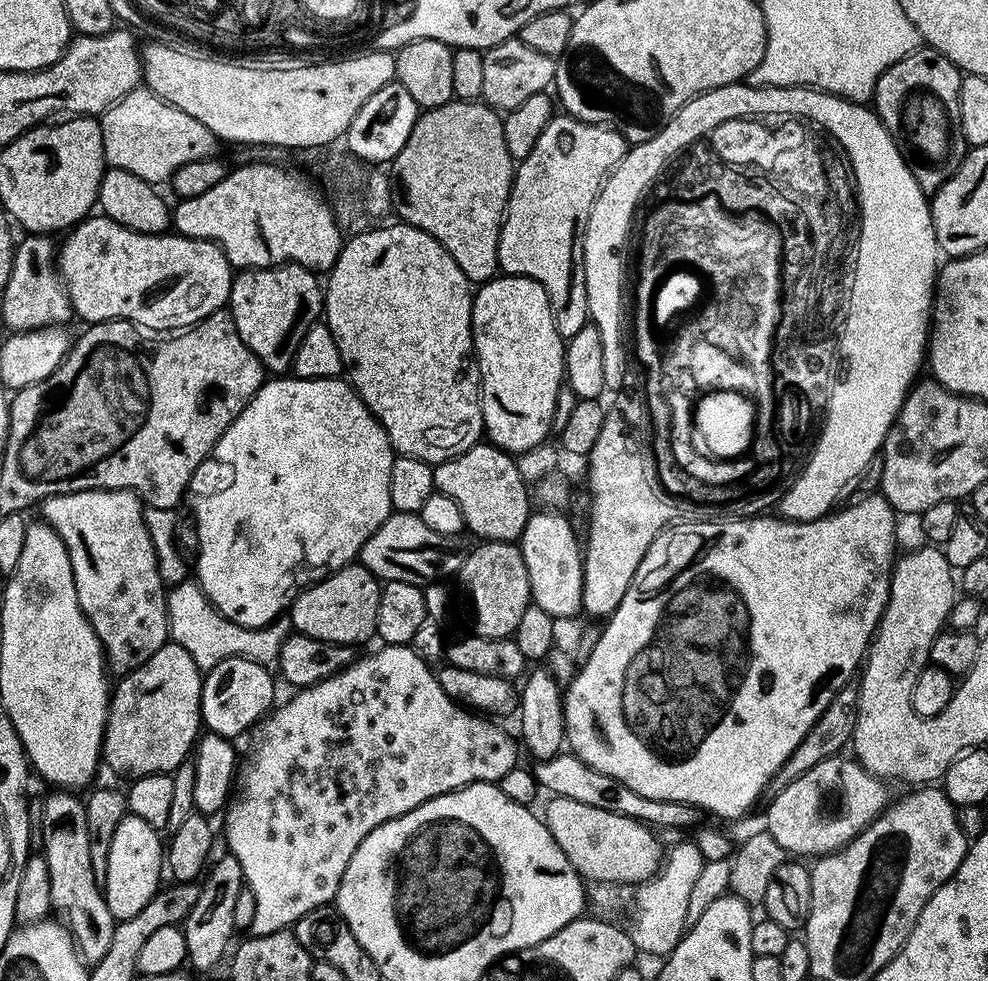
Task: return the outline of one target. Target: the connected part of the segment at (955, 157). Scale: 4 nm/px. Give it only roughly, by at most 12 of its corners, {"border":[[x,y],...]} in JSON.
{"border":[[927,46],[876,79],[874,111],[925,194],[966,155],[962,73]]}

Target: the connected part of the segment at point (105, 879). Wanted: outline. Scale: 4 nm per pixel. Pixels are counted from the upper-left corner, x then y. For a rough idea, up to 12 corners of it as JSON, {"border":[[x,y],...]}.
{"border":[[125,814],[102,874],[113,920],[161,891],[161,833]]}

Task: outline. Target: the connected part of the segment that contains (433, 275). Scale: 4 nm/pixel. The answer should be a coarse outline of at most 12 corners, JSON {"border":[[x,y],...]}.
{"border":[[403,222],[349,235],[322,316],[401,457],[485,435],[474,288]]}

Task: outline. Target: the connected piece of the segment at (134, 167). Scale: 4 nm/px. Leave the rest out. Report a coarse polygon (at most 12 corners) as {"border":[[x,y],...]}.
{"border":[[141,86],[101,117],[109,167],[151,184],[218,138]]}

